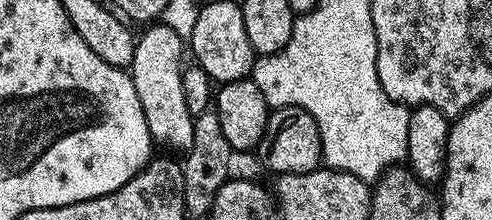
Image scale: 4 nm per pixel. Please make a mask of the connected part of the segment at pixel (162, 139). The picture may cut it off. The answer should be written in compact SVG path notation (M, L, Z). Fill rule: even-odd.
M162 22L146 28L148 29L136 39L133 62L129 69L131 80L145 113L152 141L158 147L161 145L179 152L177 154L186 154L193 146L195 118L189 114L185 101L181 62L183 52L185 56L185 40L172 27Z

